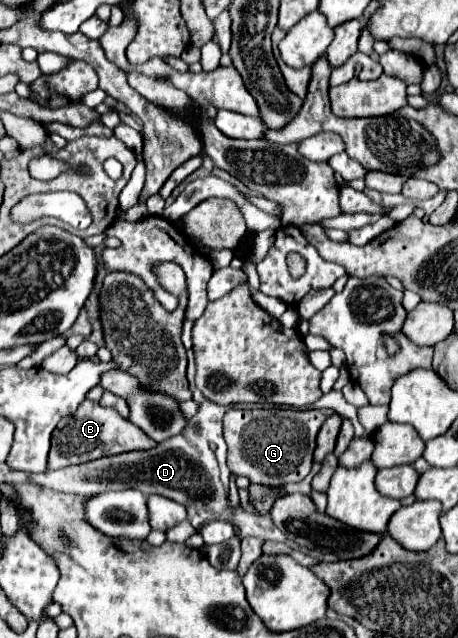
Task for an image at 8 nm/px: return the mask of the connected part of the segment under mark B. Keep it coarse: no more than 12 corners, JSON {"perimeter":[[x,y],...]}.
{"perimeter":[[84,399],[52,433],[48,469],[150,449],[118,411]]}

